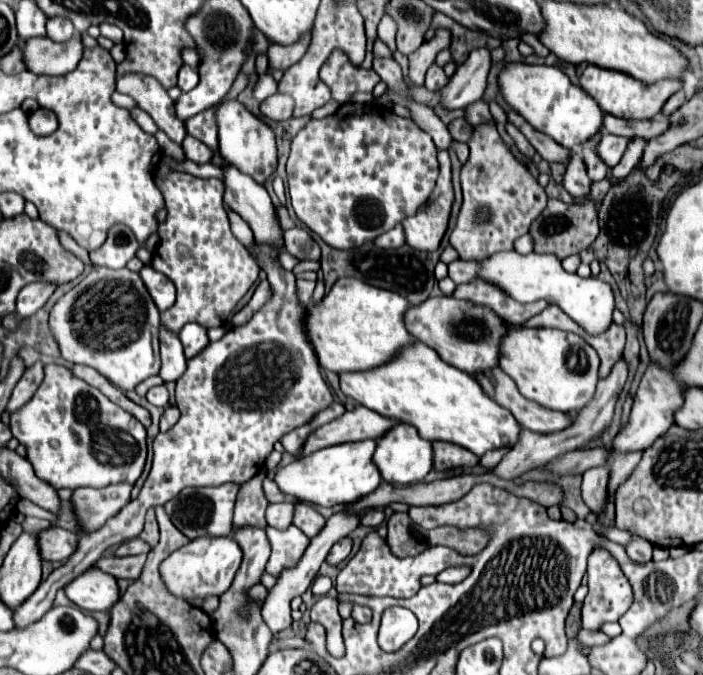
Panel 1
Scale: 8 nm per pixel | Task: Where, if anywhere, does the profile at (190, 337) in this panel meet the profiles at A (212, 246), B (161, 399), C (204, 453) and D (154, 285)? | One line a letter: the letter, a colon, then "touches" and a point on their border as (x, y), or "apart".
A: touches (192, 322)
B: apart
C: touches (200, 351)
D: apart

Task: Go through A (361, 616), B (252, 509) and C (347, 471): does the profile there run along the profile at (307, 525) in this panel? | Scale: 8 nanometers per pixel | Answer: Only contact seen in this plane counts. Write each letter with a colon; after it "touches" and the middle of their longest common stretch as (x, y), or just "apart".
A: apart
B: apart
C: touches (306, 502)

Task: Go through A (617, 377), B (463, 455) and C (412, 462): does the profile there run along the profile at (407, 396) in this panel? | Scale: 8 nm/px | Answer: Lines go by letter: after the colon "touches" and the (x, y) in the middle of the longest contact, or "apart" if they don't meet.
A: touches (517, 438)
B: touches (458, 446)
C: touches (416, 430)

